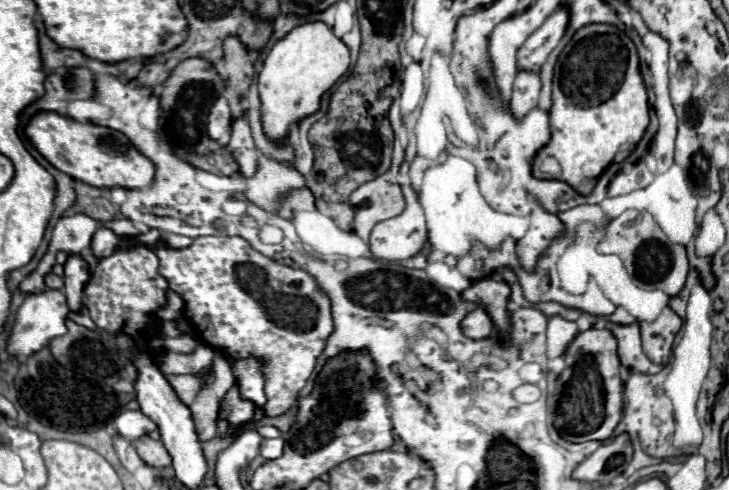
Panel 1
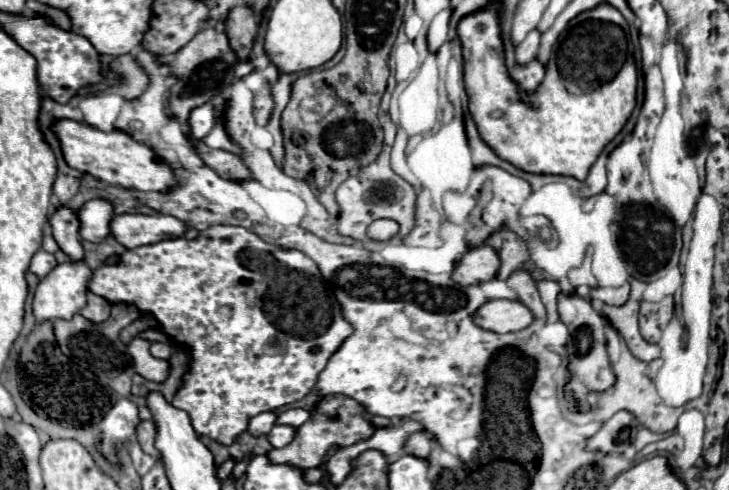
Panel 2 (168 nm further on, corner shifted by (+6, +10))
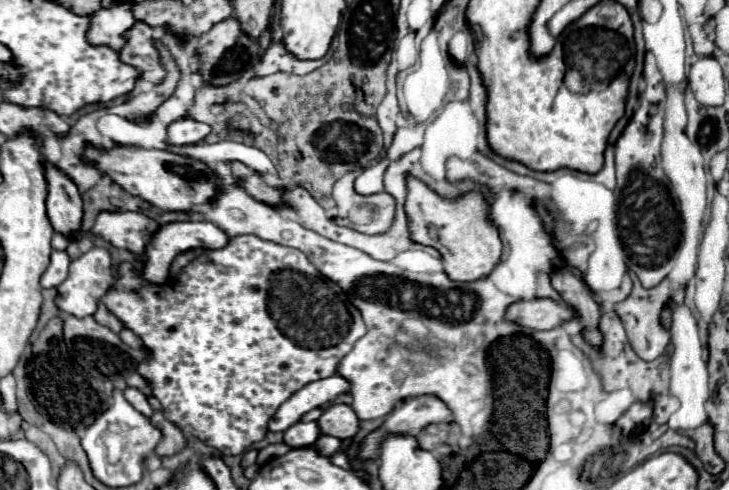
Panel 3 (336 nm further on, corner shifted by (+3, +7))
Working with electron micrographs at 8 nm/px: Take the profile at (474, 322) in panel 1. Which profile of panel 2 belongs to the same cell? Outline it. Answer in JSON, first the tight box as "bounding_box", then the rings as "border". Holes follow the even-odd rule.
{"bounding_box":[474,300,532,332],"border":[[[490,300],[476,310],[474,322],[490,332],[514,332],[526,328],[532,314],[518,300]]]}

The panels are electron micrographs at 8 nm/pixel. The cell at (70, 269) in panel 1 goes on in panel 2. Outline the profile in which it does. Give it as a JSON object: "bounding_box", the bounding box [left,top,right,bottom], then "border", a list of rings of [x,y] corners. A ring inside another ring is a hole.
{"bounding_box":[50,208,84,262],"border":[[[58,208],[54,212],[54,216],[50,218],[52,224],[52,232],[54,232],[54,240],[58,242],[60,250],[64,254],[68,254],[68,258],[72,262],[76,260],[84,260],[84,248],[80,244],[80,236],[78,236],[78,218],[76,212],[70,208]]]}

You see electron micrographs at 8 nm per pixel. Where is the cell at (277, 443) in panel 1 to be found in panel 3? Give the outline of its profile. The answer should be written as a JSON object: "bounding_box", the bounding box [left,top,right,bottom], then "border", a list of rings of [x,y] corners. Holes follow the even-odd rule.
{"bounding_box":[285,421,321,447],"border":[[[311,421],[311,423],[295,423],[291,425],[291,429],[285,431],[285,443],[289,447],[309,447],[313,445],[319,437],[321,437],[321,429],[319,429],[319,423],[317,421]]]}

